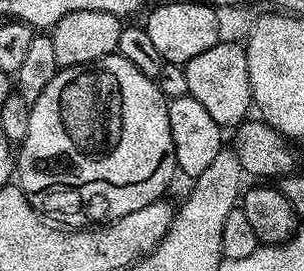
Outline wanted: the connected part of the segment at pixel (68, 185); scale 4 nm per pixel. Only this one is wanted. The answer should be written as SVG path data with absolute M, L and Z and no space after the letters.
M118 53L106 55L103 59L85 65L60 69L53 77L53 81L49 81L45 93L41 93L41 97L37 97L30 104L29 133L25 133L23 142L17 151L17 186L25 193L25 197L34 205L35 210L44 216L80 215L81 218L88 219L88 224L91 225L109 223L113 219L125 217L125 213L134 213L137 209L145 209L145 205L164 198L168 194L167 186L170 185L171 178L177 175L173 133L169 133L168 102L161 93L156 80L145 77L145 73L141 73L141 69L137 69L137 65L129 65L129 61L125 61L125 57L121 57Z

